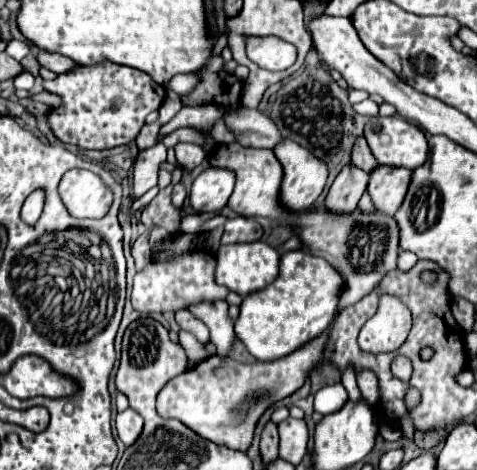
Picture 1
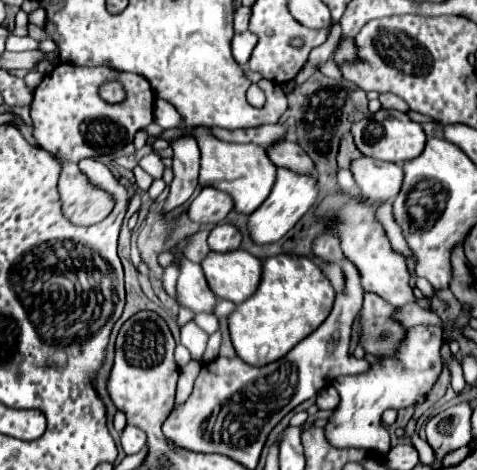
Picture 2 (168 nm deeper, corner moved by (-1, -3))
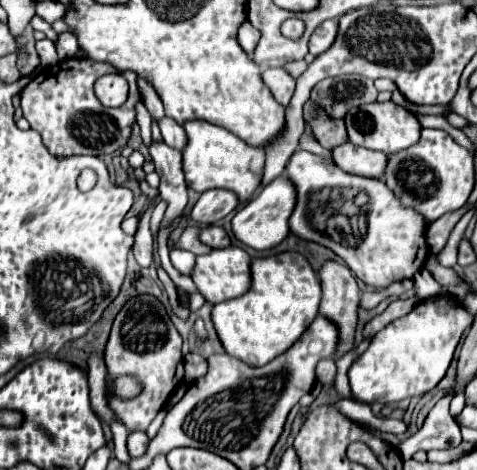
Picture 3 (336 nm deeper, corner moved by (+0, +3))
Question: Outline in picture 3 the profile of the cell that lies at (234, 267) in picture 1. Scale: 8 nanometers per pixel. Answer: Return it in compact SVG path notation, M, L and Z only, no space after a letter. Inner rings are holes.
M227 246L227 248L211 250L205 256L197 256L197 264L195 264L191 278L207 302L219 304L219 302L237 298L249 290L249 286L251 286L251 258L239 246Z

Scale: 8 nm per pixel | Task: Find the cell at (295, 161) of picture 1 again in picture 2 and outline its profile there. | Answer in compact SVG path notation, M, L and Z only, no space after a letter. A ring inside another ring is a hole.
M278 168L276 184L274 184L270 196L260 204L260 208L256 208L248 216L246 228L248 228L248 234L250 234L252 242L260 244L260 246L278 242L314 206L316 198L318 198L318 184L312 176L300 176L300 174L288 172L286 168Z

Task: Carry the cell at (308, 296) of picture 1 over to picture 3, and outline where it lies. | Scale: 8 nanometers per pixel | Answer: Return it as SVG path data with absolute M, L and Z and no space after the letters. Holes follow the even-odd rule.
M283 252L275 258L255 258L251 262L251 288L247 294L221 302L213 308L213 324L227 354L249 366L263 366L283 354L319 314L323 298L321 282L309 260L299 252Z

